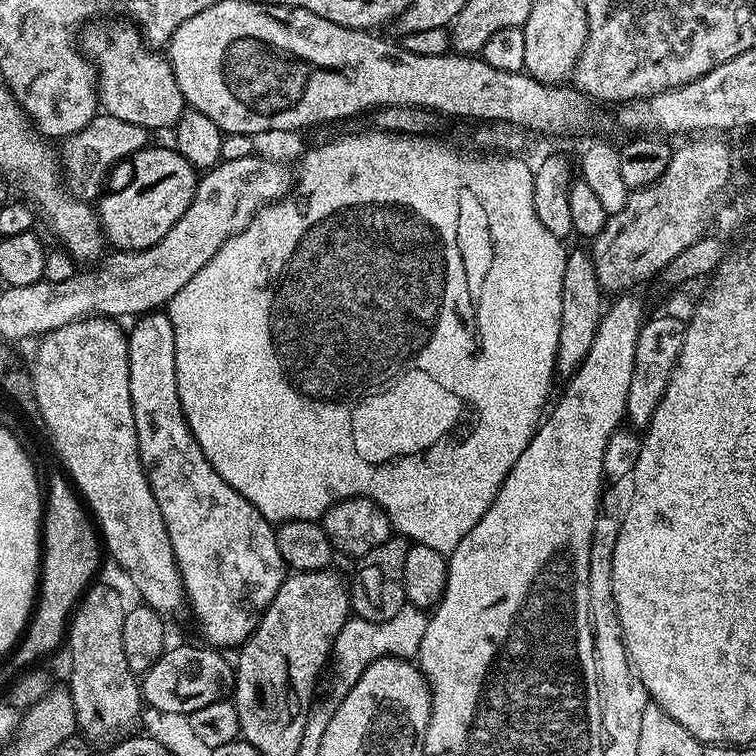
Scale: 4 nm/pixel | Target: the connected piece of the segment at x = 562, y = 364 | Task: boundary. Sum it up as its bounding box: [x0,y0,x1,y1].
[557,247,606,378]

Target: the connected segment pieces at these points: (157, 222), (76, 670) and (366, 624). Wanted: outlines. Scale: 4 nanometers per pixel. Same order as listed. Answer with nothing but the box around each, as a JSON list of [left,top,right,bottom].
[[98,147,197,250],[66,583,142,738],[330,602,427,701]]

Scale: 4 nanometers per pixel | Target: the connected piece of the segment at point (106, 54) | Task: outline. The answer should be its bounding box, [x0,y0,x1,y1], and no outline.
[78,23,186,129]

